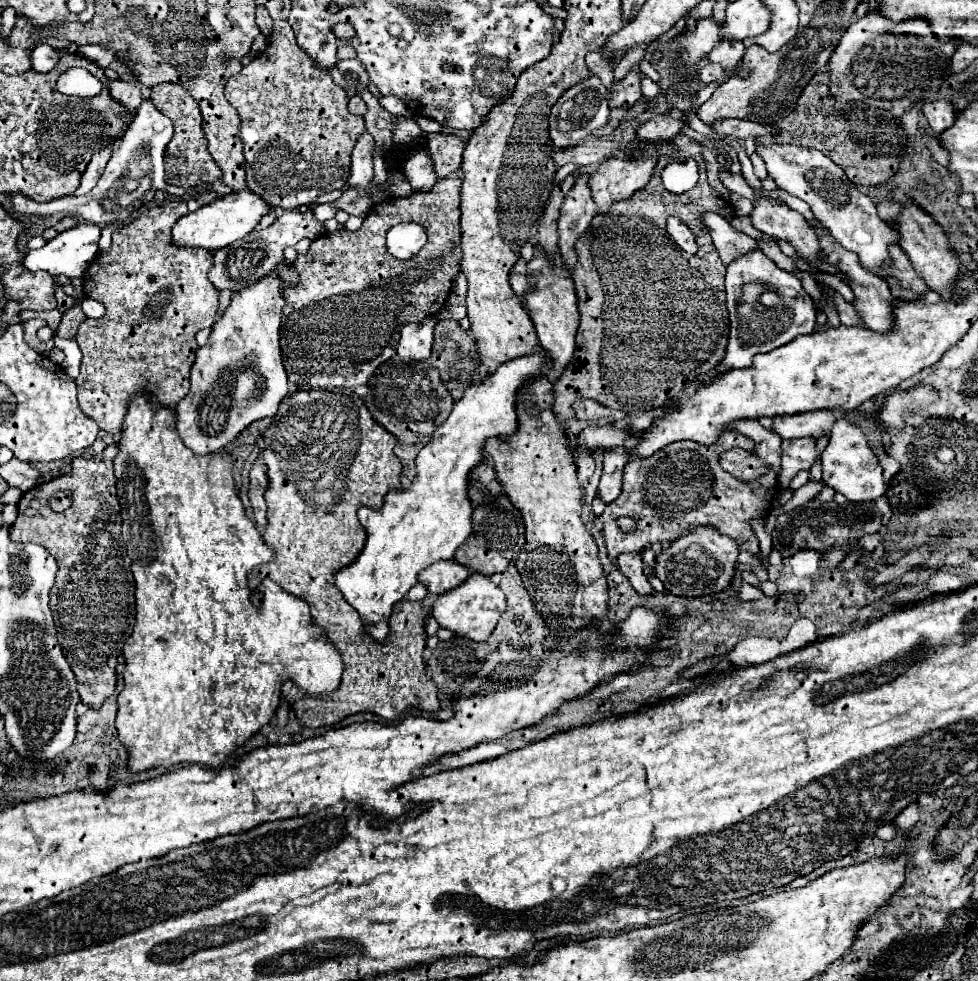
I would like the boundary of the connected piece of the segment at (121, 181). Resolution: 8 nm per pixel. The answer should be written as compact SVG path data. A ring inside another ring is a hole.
M150 98L142 100L134 122L126 130L126 134L120 140L120 148L114 150L110 162L104 168L104 174L100 176L98 184L88 192L86 196L64 196L56 198L50 202L36 202L22 192L8 192L6 198L12 202L14 210L24 214L24 216L52 216L52 214L70 214L70 216L82 216L82 220L90 224L122 224L132 218L136 210L152 202L154 192L164 188L170 195L182 197L184 195L192 196L200 194L206 190L212 189L212 185L202 182L188 190L168 185L164 180L164 150L166 144L172 138L172 120L166 118L162 112L158 112L152 104Z

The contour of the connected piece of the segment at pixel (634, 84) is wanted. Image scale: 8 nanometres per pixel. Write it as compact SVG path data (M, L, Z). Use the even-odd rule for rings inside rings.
M630 72L624 80L612 84L610 94L606 96L610 110L614 108L632 108L636 100L640 100L640 78L636 72Z

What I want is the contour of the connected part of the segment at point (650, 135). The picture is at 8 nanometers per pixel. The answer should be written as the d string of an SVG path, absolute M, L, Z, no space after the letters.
M656 114L654 118L650 118L638 128L638 136L640 136L640 142L656 142L656 140L666 142L674 134L678 134L682 126L684 126L682 120L674 120L672 116L666 116L666 114Z

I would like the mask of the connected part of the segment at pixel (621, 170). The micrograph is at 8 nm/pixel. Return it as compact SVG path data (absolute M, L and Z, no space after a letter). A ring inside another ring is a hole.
M654 158L646 160L606 160L590 176L588 186L596 202L598 214L608 212L616 202L632 198L634 192L644 188L656 166Z

